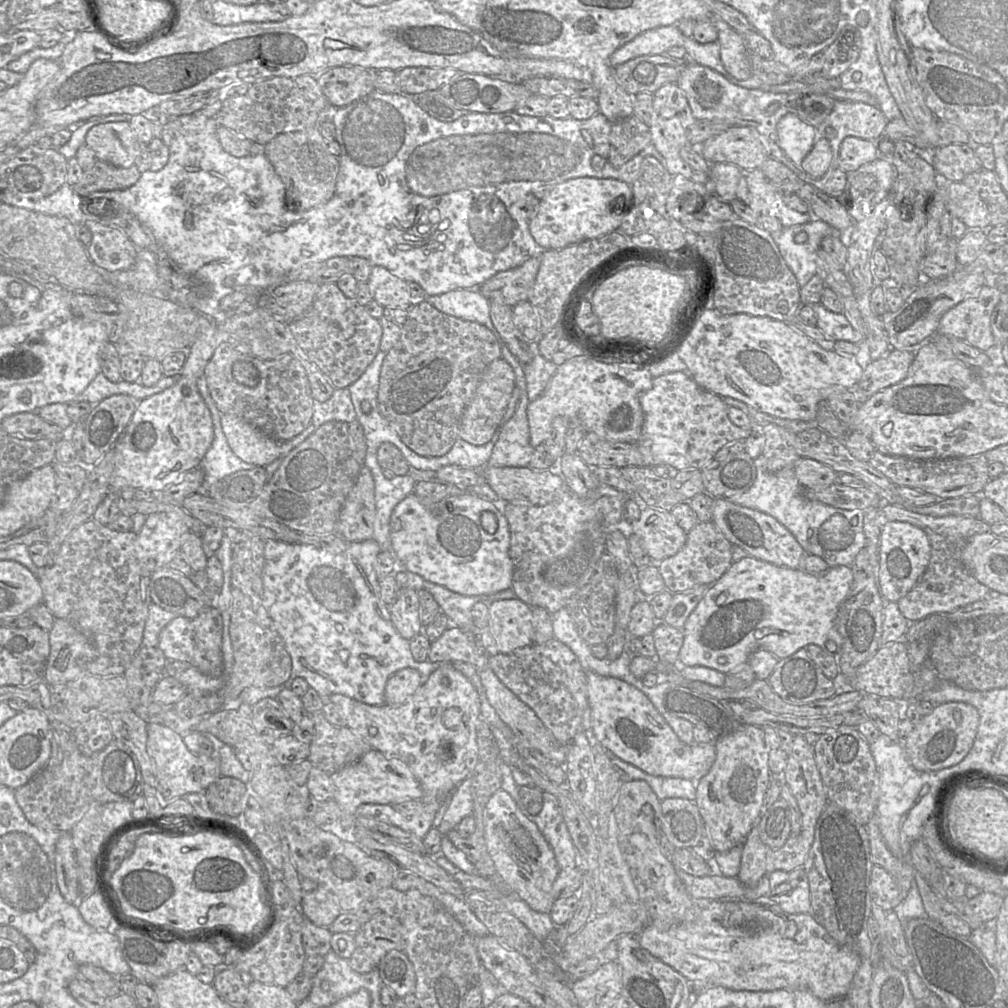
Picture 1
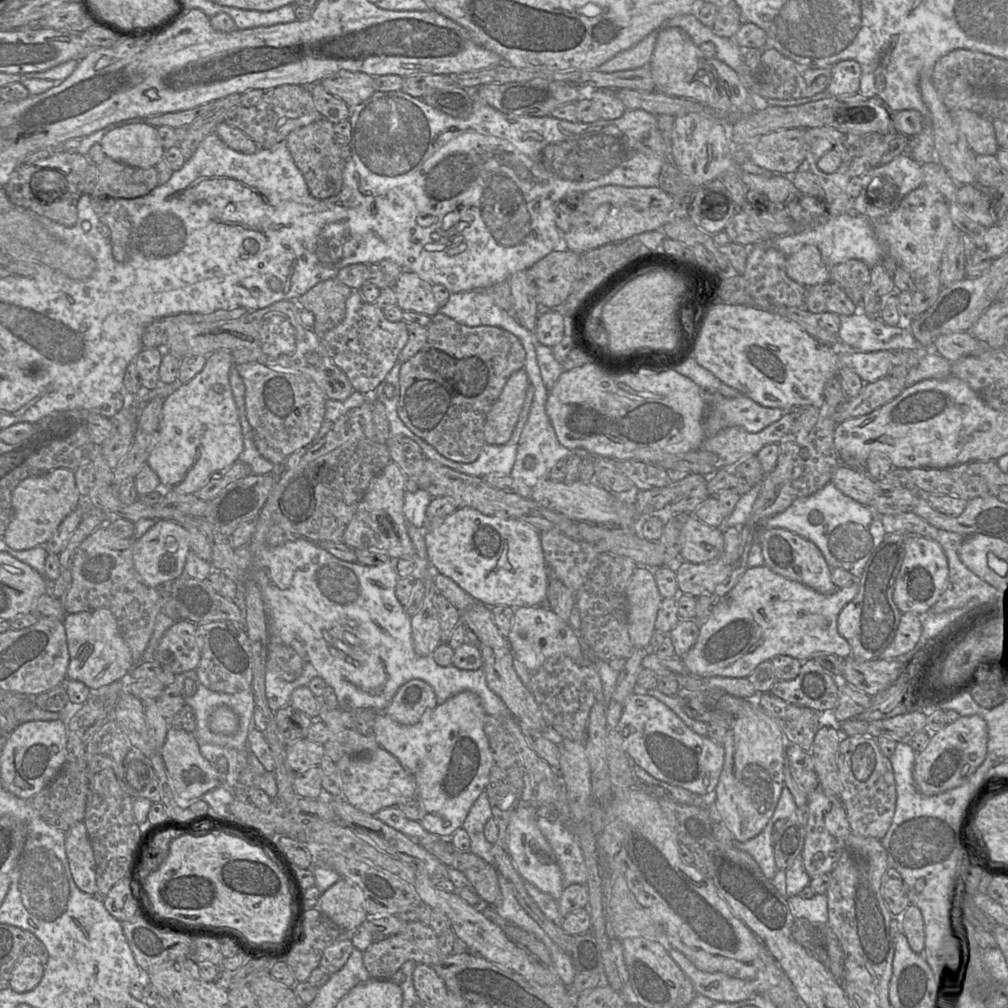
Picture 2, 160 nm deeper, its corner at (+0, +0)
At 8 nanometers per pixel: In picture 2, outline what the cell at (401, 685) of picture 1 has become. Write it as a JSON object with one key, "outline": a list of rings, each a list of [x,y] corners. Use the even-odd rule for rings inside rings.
{"outline":[[[413,679],[403,684],[385,709],[385,713],[401,725],[414,725],[424,713],[438,705],[433,688],[423,680]]]}

